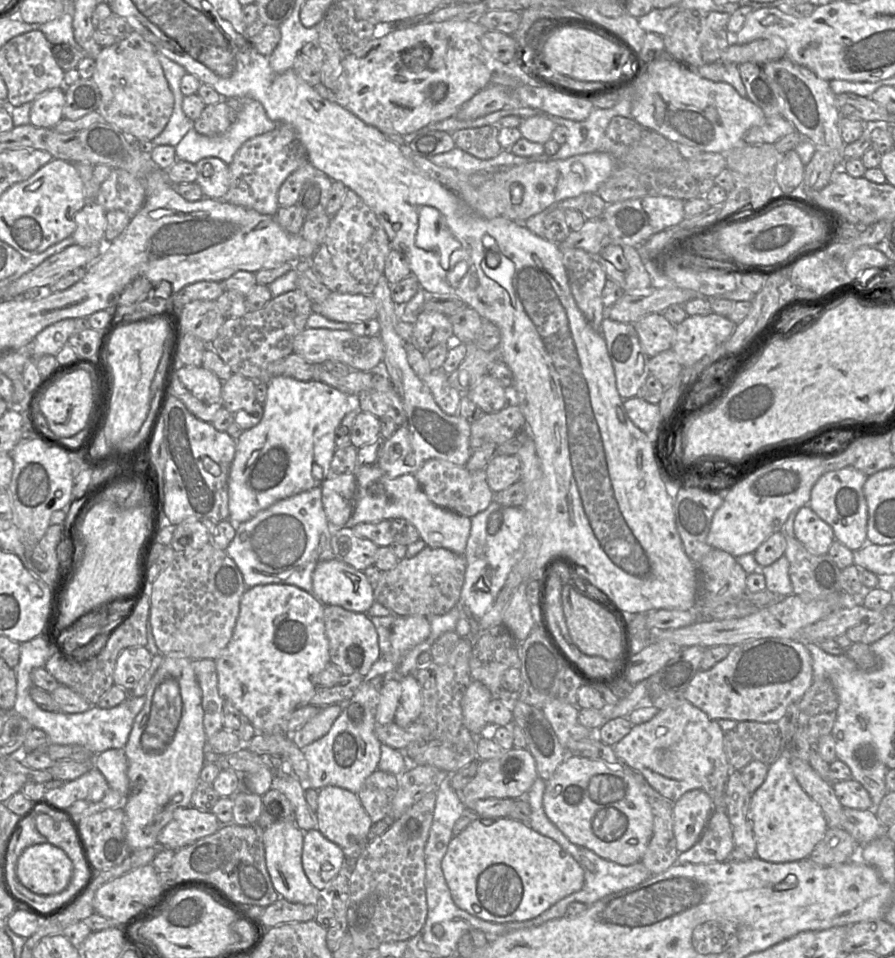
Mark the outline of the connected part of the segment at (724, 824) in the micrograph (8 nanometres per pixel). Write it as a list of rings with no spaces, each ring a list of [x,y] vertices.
[[[713,809],[693,847],[678,855],[678,864],[724,862],[734,849],[733,830],[725,810]]]

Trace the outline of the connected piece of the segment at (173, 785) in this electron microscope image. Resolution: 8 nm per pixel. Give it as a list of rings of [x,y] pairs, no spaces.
[[[164,657],[145,693],[143,708],[135,717],[127,743],[123,748],[128,761],[129,791],[124,799],[126,840],[132,850],[157,844],[159,832],[172,819],[177,808],[191,806],[192,796],[199,783],[205,762],[207,739],[203,727],[201,690],[188,658]]]

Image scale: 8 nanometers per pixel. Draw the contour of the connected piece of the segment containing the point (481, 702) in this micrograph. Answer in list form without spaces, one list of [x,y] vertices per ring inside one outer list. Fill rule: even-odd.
[[[472,681],[462,699],[462,715],[467,729],[476,737],[487,725],[485,719],[489,702],[493,698],[489,689],[479,681]]]

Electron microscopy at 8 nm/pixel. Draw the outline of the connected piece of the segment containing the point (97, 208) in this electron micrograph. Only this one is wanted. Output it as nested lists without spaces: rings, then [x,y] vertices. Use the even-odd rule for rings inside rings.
[[[88,201],[75,214],[74,243],[82,247],[104,244],[106,210],[96,201]]]

